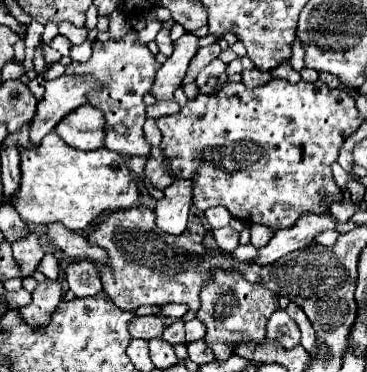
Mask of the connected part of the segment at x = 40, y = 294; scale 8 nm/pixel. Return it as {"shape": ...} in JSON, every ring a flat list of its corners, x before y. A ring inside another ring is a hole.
{"shape":[[43,281,37,283,35,291,31,293,33,301,27,307,21,307,21,315,29,325,43,325,49,323,51,313,63,301,63,287,59,281]]}

